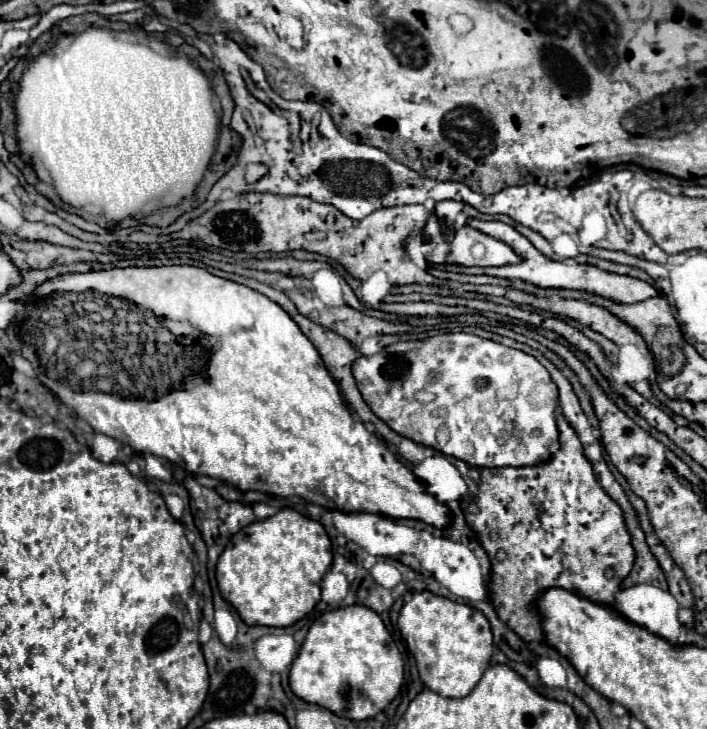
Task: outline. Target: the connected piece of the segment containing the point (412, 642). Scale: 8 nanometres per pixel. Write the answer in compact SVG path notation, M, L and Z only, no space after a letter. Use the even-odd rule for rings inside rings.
M428 590L414 592L400 610L398 628L416 658L422 682L448 698L464 698L478 684L492 658L492 632L484 614Z

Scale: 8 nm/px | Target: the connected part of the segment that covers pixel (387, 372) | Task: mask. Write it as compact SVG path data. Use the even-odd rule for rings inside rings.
M440 334L426 340L392 344L384 354L370 358L360 356L352 372L366 404L392 430L404 434L416 444L464 460L470 466L532 466L548 460L558 450L556 384L534 356L520 350L482 340L474 334Z

